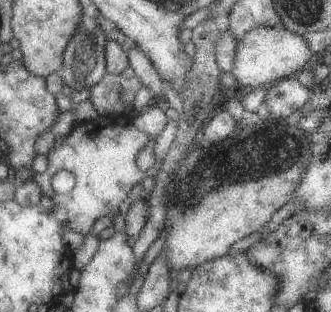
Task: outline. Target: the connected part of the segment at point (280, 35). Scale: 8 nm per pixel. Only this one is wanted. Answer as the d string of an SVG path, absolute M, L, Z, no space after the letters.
M253 26L247 34L243 34L243 38L235 46L235 60L233 60L231 74L239 82L239 86L247 86L247 88L267 86L269 88L271 84L283 78L297 76L311 56L313 54L309 50L309 42L305 42L305 38L295 36L293 32L279 26L275 28Z

